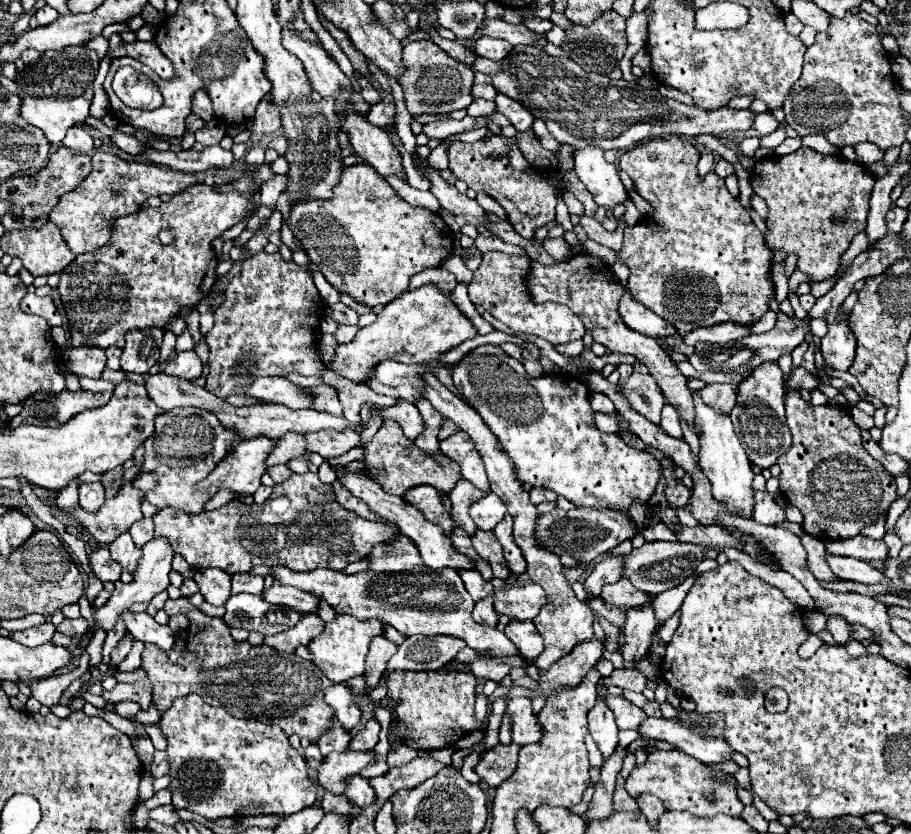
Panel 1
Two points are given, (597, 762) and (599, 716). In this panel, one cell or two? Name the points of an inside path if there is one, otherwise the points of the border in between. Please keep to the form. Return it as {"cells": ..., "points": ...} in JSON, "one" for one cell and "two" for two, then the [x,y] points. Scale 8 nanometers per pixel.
{"cells":"two","points":[[589,733],[593,736],[593,740],[595,740],[595,744],[597,744],[601,754],[603,754],[603,760],[605,760]]}

